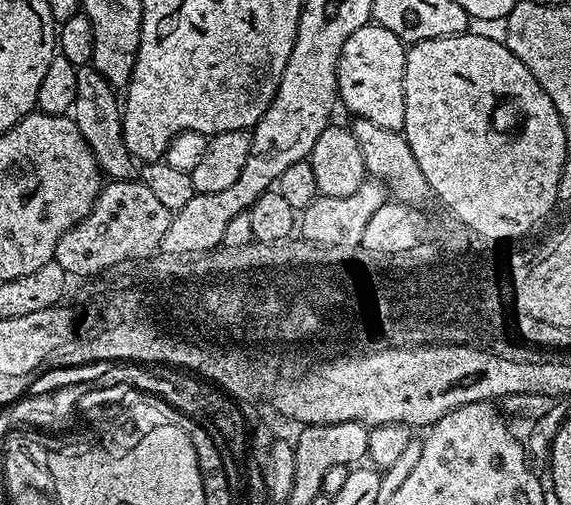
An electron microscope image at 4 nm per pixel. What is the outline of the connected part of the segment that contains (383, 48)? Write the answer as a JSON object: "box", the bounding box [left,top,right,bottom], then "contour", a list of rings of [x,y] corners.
{"box":[335,24,408,131],"contour":[[[368,24],[357,28],[345,48],[335,71],[337,72],[337,98],[348,110],[348,115],[364,118],[381,128],[402,131],[405,124],[405,100],[403,99],[403,77],[408,47],[389,28]]]}

